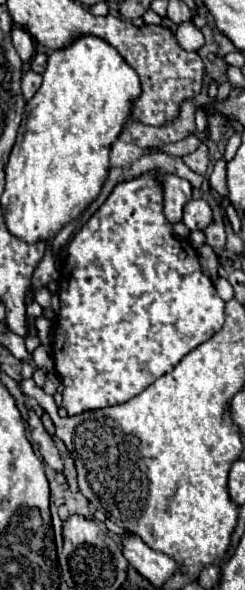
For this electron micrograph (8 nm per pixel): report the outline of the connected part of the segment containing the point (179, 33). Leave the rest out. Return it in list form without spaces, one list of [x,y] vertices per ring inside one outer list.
[[[185,21],[177,27],[175,31],[175,37],[179,41],[179,45],[185,49],[185,51],[197,51],[205,45],[205,37],[203,33],[191,23],[191,21]]]

